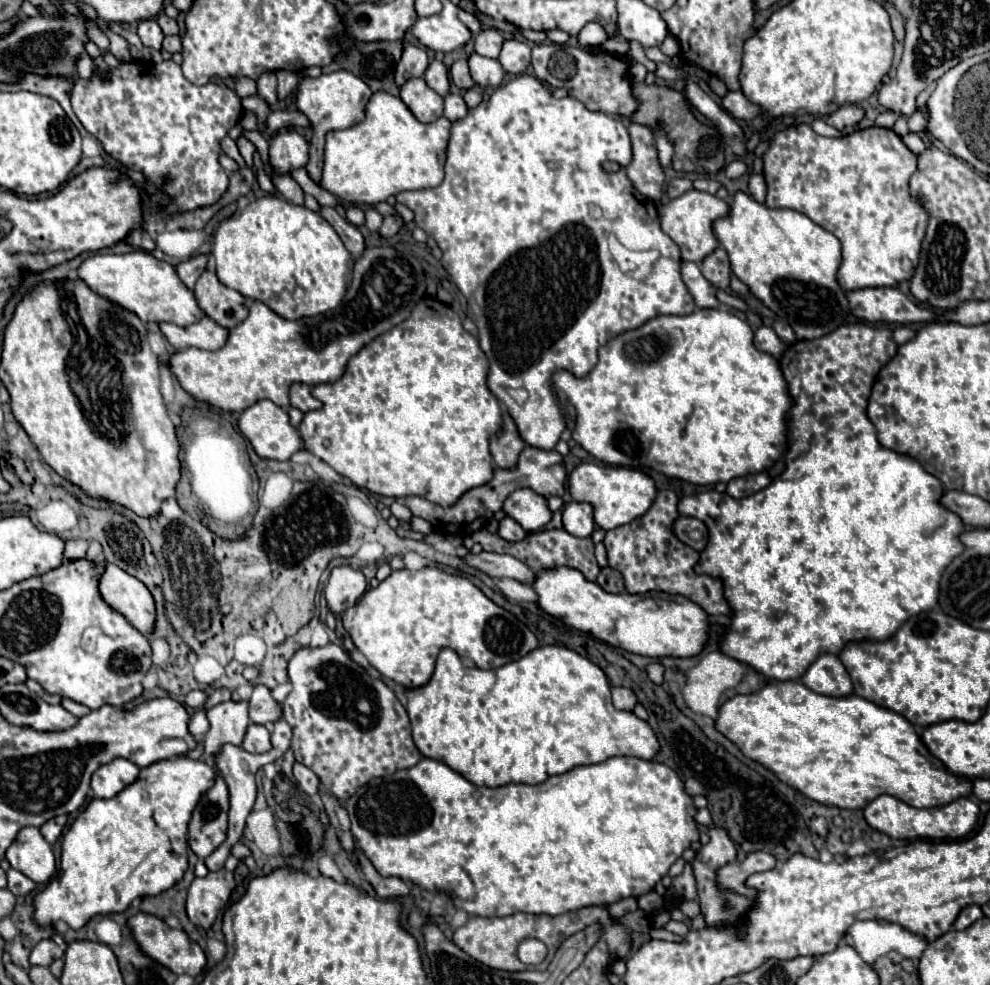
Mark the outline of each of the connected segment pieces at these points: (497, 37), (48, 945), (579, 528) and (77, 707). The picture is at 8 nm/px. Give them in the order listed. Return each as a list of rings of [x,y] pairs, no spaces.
[[[482,30],[480,34],[474,36],[476,54],[486,58],[498,58],[502,44],[504,44],[504,38],[498,30]]]
[[[40,940],[32,954],[30,954],[30,964],[36,964],[36,966],[50,966],[54,960],[62,958],[64,956],[64,950],[52,942],[52,940]]]
[[[570,502],[562,510],[562,522],[564,530],[578,538],[592,536],[594,530],[594,518],[592,518],[592,506],[586,502]]]
[[[64,698],[62,700],[62,706],[70,712],[70,714],[74,714],[74,716],[86,716],[88,712],[90,712],[90,708],[88,706],[84,706],[84,704],[78,704],[78,702],[74,702],[74,700],[70,700],[70,698]]]

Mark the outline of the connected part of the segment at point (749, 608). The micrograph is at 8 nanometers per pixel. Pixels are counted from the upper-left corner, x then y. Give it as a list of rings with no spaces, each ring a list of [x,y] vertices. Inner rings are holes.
[[[866,322],[844,324],[824,338],[792,342],[786,348],[788,354],[782,354],[782,358],[780,358],[780,366],[782,366],[784,378],[788,382],[790,396],[794,398],[794,406],[788,416],[792,446],[788,448],[788,454],[786,454],[786,470],[776,480],[772,480],[772,484],[766,486],[764,490],[760,490],[752,496],[740,498],[740,500],[734,500],[728,494],[720,494],[716,490],[708,490],[708,492],[700,492],[696,496],[684,496],[678,502],[680,514],[702,520],[710,532],[708,546],[700,554],[696,572],[698,574],[704,572],[714,578],[720,576],[724,582],[724,596],[734,610],[732,624],[728,626],[728,634],[722,640],[722,652],[726,656],[732,656],[732,658],[756,668],[758,672],[762,672],[768,678],[798,680],[810,668],[810,664],[824,652],[838,654],[844,648],[844,644],[848,644],[848,642],[888,640],[888,636],[894,636],[896,630],[900,628],[900,624],[904,624],[904,620],[908,620],[914,614],[928,612],[938,604],[940,578],[942,578],[946,566],[960,552],[964,552],[964,544],[960,544],[960,532],[964,532],[964,522],[958,514],[950,512],[948,508],[944,508],[940,504],[940,498],[944,494],[944,486],[940,484],[940,480],[936,476],[928,474],[920,466],[918,460],[884,448],[876,438],[874,424],[868,420],[866,406],[868,406],[872,386],[880,374],[880,368],[884,364],[888,364],[888,360],[892,360],[892,356],[896,356],[896,348],[898,348],[898,344],[892,338],[892,328],[888,328],[888,326],[876,328]]]

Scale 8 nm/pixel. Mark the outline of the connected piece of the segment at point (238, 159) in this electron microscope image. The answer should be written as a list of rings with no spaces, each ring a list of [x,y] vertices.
[[[226,136],[224,140],[222,140],[222,150],[224,150],[224,154],[228,154],[240,168],[244,168],[246,164],[244,164],[244,158],[240,156],[240,152],[238,152],[238,146],[236,146],[236,142],[230,138],[230,136]]]

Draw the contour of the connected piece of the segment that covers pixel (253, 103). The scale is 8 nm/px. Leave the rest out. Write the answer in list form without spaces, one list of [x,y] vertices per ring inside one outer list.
[[[254,94],[254,96],[244,98],[244,100],[242,100],[242,106],[244,106],[244,110],[252,110],[252,112],[256,114],[258,132],[260,132],[262,136],[266,136],[266,132],[264,132],[264,120],[266,120],[266,116],[268,116],[268,112],[270,112],[270,106],[266,104],[266,100],[262,100],[258,94]]]

